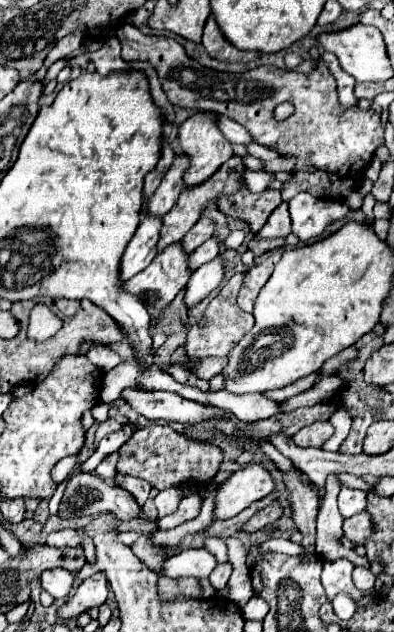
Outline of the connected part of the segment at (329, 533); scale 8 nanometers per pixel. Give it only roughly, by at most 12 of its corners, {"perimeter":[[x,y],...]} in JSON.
{"perimeter":[[326,479],[318,513],[316,553],[322,559],[346,557],[370,569],[366,557],[346,551],[338,537],[344,517],[338,511],[340,483]]}

